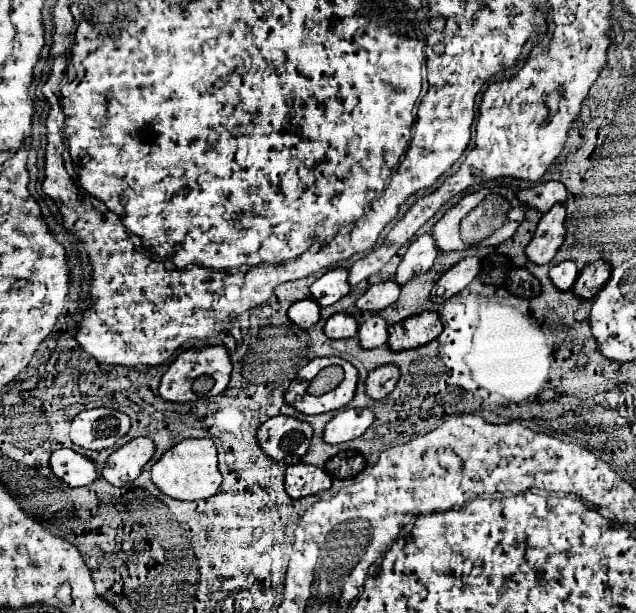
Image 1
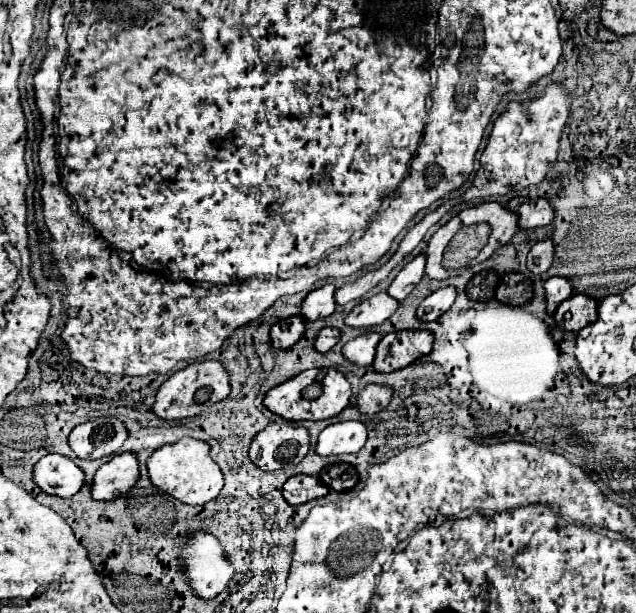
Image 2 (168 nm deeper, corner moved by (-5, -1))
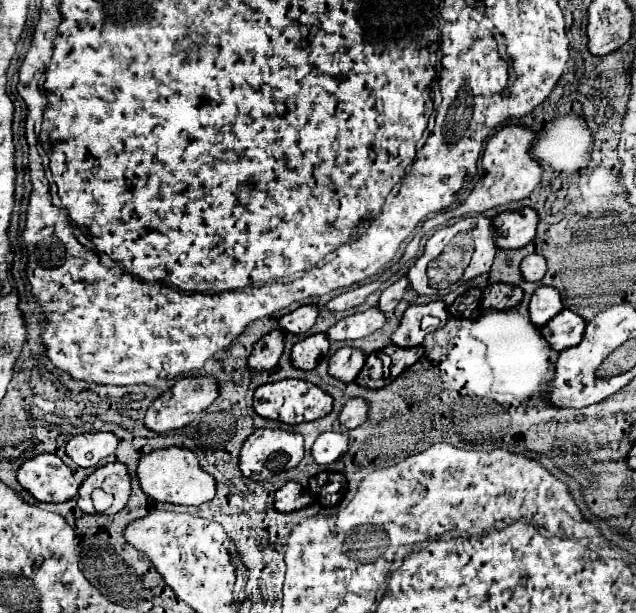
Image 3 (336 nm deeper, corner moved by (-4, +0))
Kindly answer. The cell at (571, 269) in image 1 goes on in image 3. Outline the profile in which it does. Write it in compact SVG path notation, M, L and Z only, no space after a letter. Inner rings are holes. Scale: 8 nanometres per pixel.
M540 285L530 301L530 319L534 325L542 327L546 325L554 315L558 315L564 309L560 293L554 287Z

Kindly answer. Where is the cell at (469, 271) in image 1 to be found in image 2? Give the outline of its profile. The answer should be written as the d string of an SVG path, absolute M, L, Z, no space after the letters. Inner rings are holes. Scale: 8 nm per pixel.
M447 286L447 288L439 288L437 292L429 294L417 308L417 320L421 322L433 322L437 320L443 312L447 312L451 308L451 304L455 302L455 288Z

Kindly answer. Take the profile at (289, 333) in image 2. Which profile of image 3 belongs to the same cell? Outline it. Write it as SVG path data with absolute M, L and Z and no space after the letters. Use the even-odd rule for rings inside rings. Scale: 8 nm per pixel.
M274 329L274 331L266 333L254 345L254 351L252 351L250 359L248 359L248 367L252 371L268 371L268 369L276 367L280 355L284 351L284 341L286 341L284 329Z

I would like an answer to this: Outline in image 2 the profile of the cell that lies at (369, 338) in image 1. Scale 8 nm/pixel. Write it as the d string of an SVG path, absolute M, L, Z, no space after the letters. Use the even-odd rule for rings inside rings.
M375 332L353 338L343 346L343 356L355 366L371 366L379 340L381 340L381 336Z

